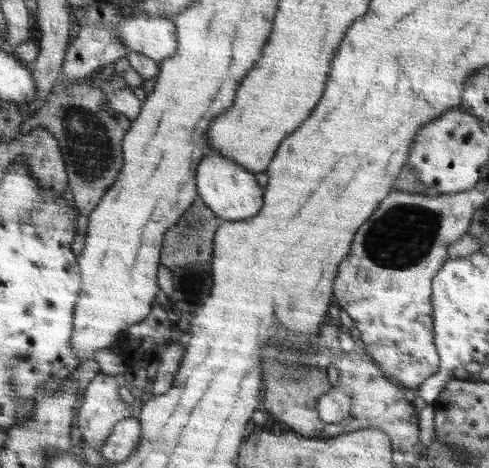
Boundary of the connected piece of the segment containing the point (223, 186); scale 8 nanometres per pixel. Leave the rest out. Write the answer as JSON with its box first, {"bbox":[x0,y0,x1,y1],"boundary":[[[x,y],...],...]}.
{"bbox":[195,154,264,221],"boundary":[[[220,154],[204,156],[199,163],[195,179],[198,181],[196,187],[204,204],[225,221],[250,219],[263,208],[260,196],[264,194],[264,190],[258,186],[256,176],[250,174],[242,165],[228,160],[228,157],[224,158]]]}

